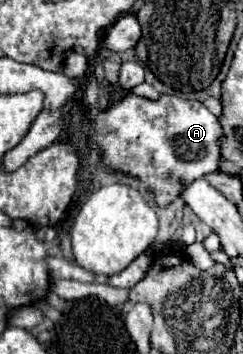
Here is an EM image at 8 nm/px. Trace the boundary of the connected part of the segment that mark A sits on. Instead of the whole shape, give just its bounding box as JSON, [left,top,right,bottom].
[85,94,223,206]

